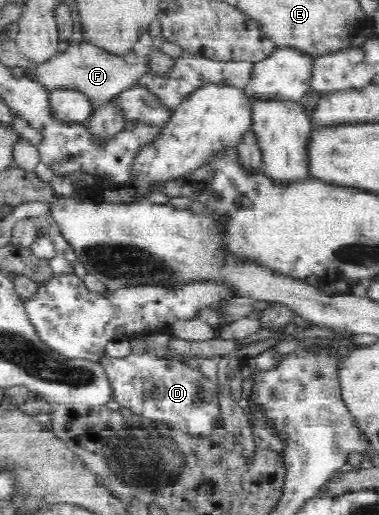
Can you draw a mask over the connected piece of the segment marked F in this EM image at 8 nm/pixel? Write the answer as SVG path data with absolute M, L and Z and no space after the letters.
M81 42L71 43L65 51L55 54L45 62L34 64L32 79L47 92L69 89L81 93L87 97L93 110L96 110L109 102L115 94L133 87L137 78L147 71L146 58L137 57L134 52L119 58L108 55L97 46Z

